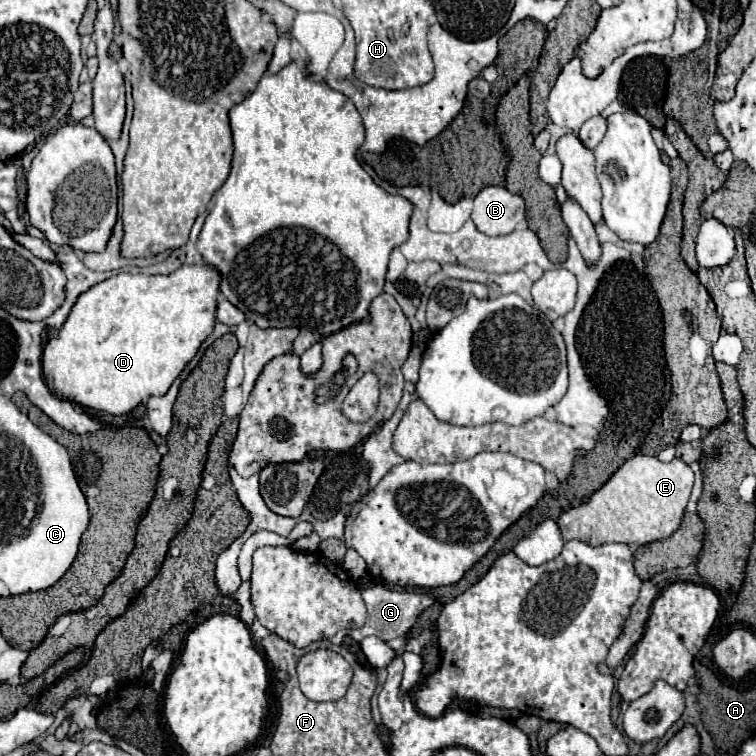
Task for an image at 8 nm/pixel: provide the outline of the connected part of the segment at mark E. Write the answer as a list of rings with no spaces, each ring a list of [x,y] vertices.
[[[636,454],[626,460],[588,502],[574,506],[560,514],[558,526],[564,542],[582,540],[590,546],[604,542],[624,544],[650,544],[668,538],[682,522],[686,502],[694,484],[694,472],[680,458],[660,462],[656,456]]]

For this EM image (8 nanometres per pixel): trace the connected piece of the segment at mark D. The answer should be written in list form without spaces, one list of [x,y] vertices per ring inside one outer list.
[[[184,264],[170,274],[156,276],[122,272],[96,284],[78,298],[58,338],[48,340],[42,360],[46,382],[54,386],[52,390],[64,400],[110,414],[126,414],[136,408],[142,398],[166,394],[184,366],[196,356],[200,344],[212,334],[218,292],[220,274],[210,264]]]

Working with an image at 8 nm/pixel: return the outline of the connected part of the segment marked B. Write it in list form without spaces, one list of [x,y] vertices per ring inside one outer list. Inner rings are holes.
[[[486,186],[474,198],[472,220],[488,236],[510,234],[524,216],[522,196],[508,192],[504,186]]]

